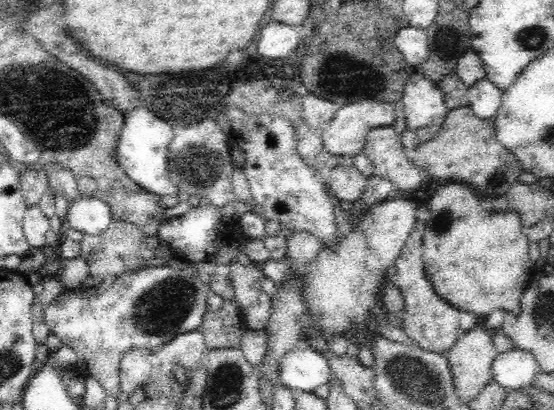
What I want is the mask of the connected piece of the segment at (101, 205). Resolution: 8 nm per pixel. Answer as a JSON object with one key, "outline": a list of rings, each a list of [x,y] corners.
{"outline":[[[76,197],[70,204],[66,219],[72,229],[84,235],[99,235],[112,222],[109,204],[95,197]]]}

